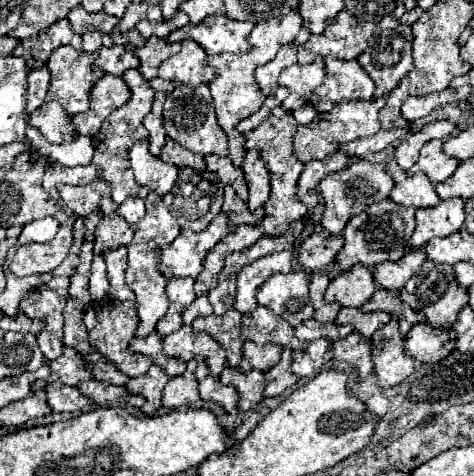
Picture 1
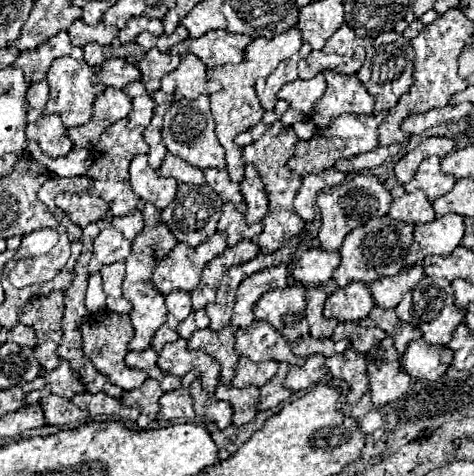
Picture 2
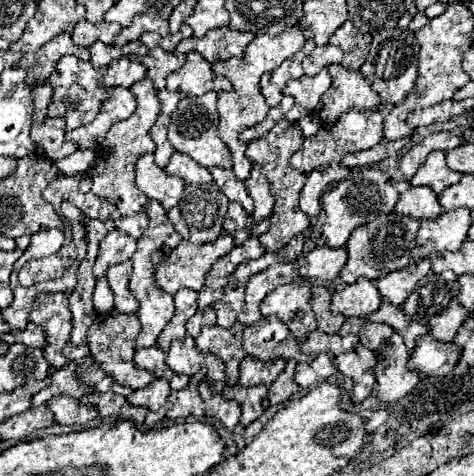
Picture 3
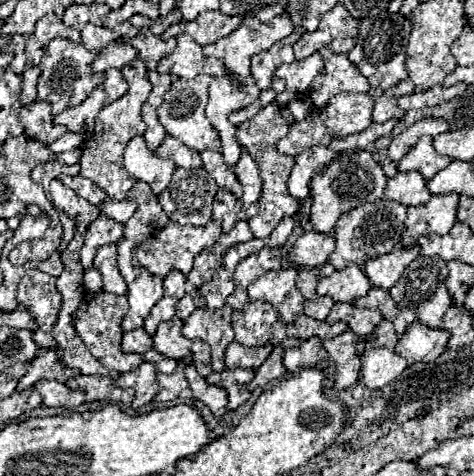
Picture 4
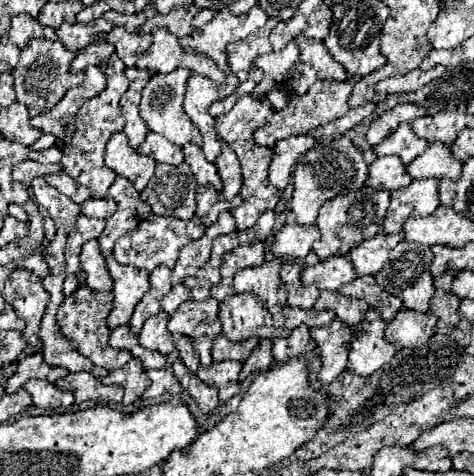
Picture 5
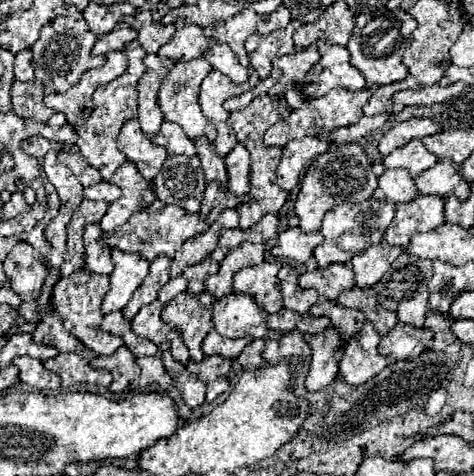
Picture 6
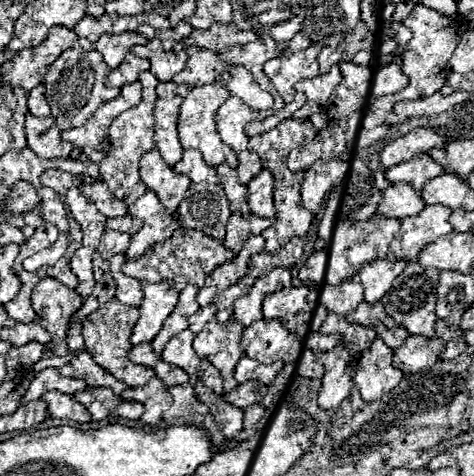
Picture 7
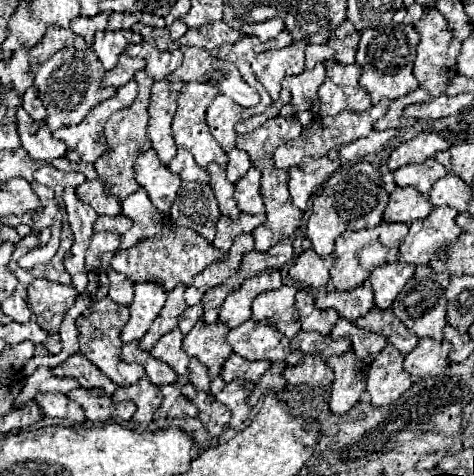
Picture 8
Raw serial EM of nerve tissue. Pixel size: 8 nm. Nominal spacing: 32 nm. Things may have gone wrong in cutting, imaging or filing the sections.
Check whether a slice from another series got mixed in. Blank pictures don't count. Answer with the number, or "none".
none

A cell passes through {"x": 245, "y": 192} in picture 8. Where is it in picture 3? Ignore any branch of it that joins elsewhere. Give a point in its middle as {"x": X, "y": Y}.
{"x": 258, "y": 187}

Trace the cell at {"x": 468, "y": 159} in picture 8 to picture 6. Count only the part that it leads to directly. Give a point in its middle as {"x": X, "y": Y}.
{"x": 456, "y": 146}

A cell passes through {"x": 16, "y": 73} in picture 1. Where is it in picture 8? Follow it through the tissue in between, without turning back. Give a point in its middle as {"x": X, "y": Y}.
{"x": 1, "y": 133}

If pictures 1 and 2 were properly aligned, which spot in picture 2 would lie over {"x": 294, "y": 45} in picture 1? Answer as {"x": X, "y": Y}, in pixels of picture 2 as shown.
{"x": 294, "y": 59}

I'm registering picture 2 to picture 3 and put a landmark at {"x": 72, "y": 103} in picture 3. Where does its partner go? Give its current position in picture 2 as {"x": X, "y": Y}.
{"x": 68, "y": 104}

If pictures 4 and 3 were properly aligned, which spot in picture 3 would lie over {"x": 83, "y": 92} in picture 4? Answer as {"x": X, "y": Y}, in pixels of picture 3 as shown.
{"x": 93, "y": 110}

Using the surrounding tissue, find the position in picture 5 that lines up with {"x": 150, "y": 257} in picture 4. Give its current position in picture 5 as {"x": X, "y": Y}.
{"x": 135, "y": 252}

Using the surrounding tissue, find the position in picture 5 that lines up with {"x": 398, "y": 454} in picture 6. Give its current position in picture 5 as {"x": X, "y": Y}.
{"x": 415, "y": 442}

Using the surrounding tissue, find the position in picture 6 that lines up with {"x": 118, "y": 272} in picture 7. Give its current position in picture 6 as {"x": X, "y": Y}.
{"x": 91, "y": 241}

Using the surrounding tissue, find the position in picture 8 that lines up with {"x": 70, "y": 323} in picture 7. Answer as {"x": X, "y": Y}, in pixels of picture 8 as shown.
{"x": 64, "y": 321}

